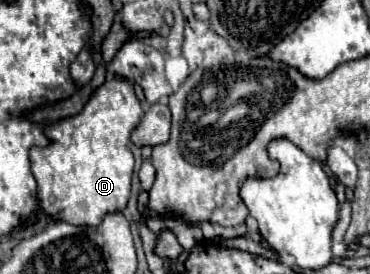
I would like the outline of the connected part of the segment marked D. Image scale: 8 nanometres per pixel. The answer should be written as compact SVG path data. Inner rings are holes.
M112 79L106 81L96 95L90 97L90 101L84 105L84 109L68 119L62 119L46 129L46 135L50 137L48 147L32 147L30 149L30 163L32 173L38 183L38 199L40 207L46 215L50 215L54 221L66 221L72 225L98 225L106 213L122 211L130 199L130 183L132 183L132 171L134 171L134 155L130 151L130 133L140 123L144 111L142 105L128 81Z

